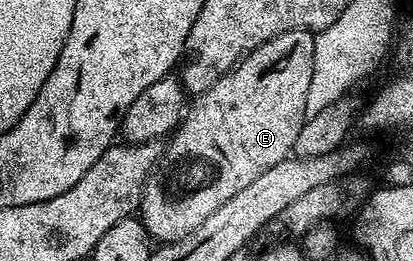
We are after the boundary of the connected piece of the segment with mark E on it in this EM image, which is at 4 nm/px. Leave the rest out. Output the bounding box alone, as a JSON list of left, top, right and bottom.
[139,30,315,244]

